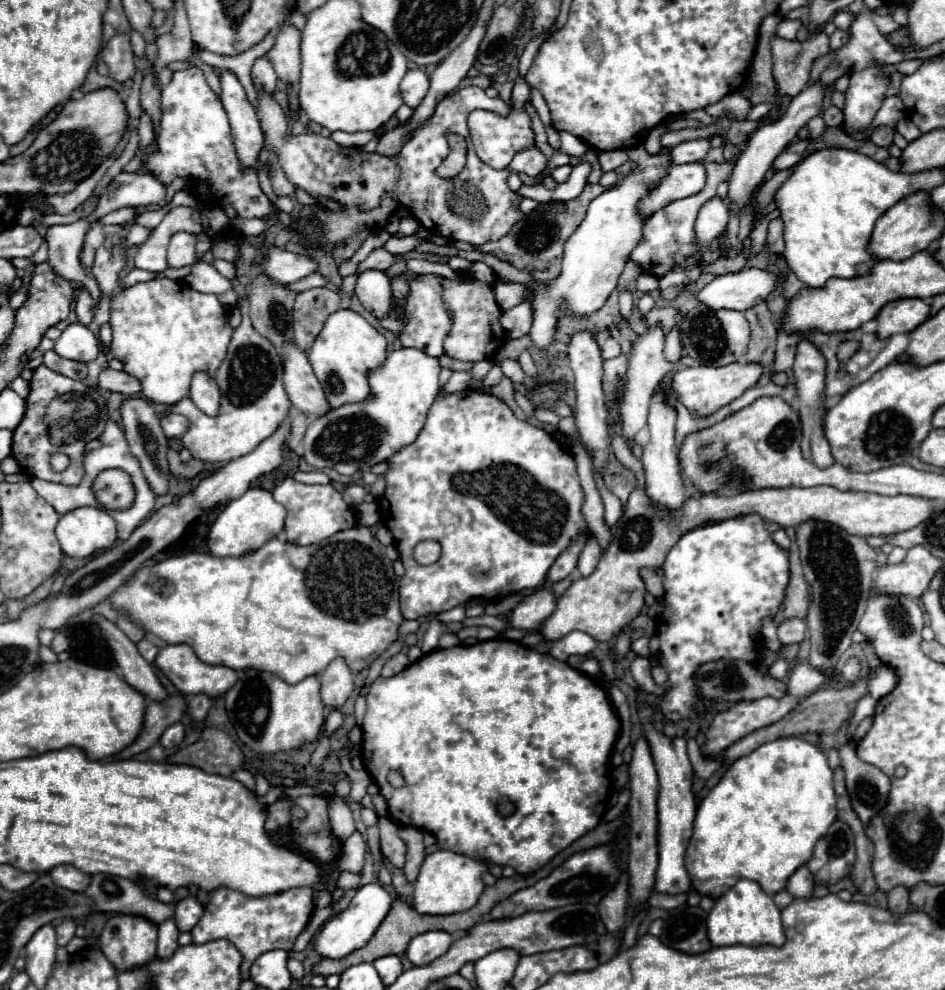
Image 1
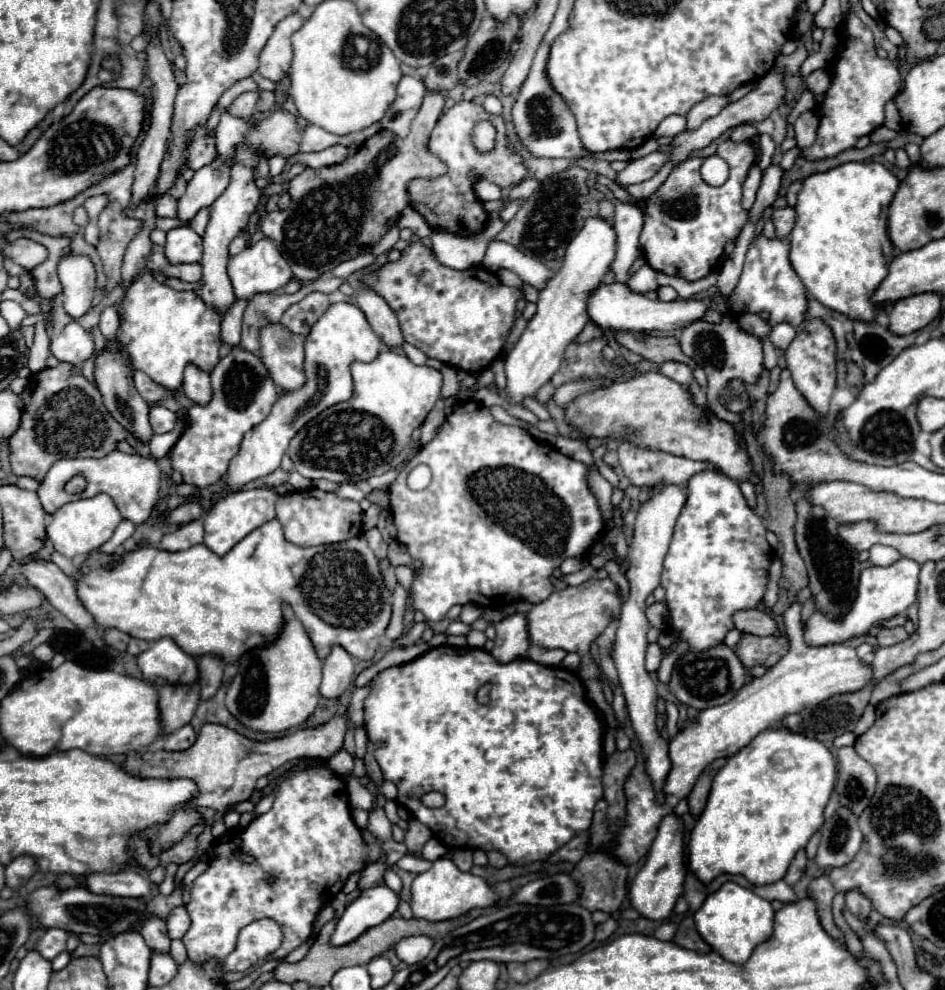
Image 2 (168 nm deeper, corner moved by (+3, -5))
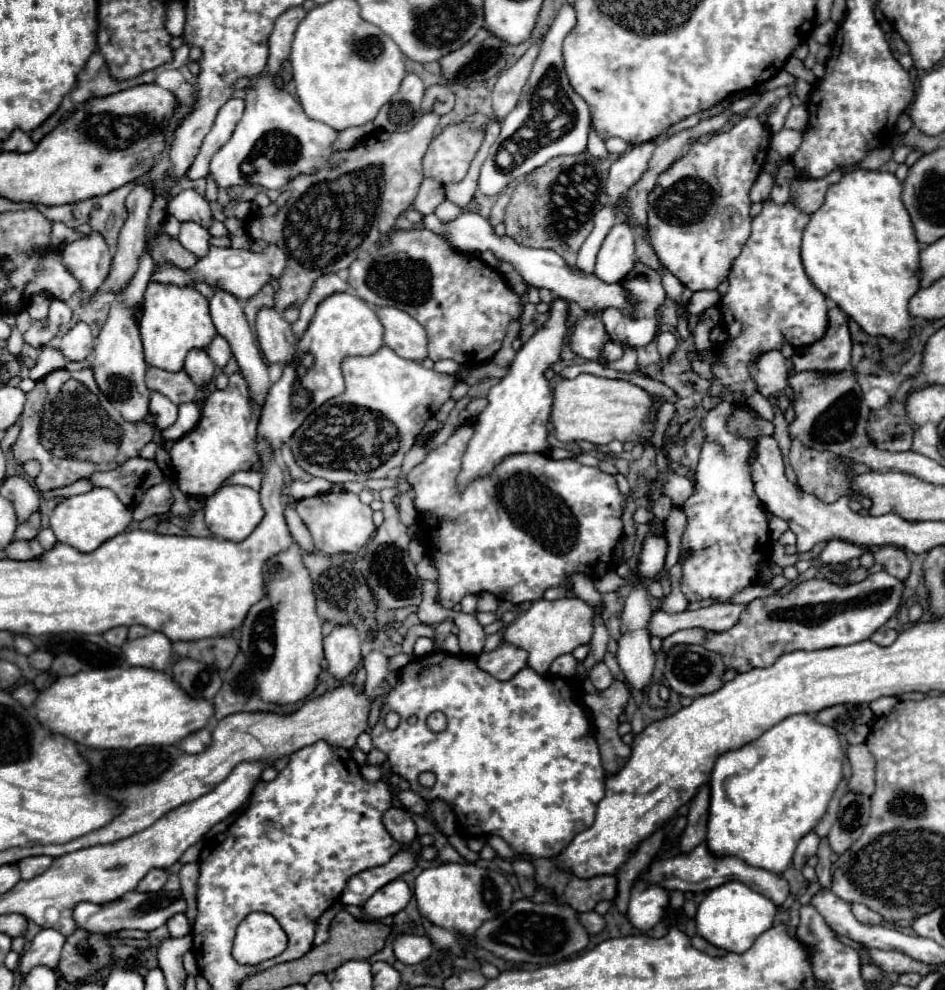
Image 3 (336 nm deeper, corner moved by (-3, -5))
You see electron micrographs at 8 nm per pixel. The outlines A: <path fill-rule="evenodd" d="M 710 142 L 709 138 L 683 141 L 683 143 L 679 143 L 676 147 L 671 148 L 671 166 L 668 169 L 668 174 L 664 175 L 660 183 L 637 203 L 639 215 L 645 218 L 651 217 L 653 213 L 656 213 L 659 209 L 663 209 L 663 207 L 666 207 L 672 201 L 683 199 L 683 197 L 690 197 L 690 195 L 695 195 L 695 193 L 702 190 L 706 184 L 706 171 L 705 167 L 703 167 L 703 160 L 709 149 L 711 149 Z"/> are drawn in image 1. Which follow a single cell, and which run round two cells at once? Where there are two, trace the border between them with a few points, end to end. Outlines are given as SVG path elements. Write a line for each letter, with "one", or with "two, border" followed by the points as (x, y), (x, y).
A: two, border (702, 162), (686, 162), (671, 166)

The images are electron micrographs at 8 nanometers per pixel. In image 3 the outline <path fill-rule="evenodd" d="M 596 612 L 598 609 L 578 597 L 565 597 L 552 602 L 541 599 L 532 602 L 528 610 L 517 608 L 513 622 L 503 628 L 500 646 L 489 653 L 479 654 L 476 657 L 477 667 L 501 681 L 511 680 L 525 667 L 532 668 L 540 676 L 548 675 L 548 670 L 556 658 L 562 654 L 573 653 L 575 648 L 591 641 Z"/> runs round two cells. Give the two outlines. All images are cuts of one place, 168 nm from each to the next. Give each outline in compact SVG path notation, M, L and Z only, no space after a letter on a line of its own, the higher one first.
M565 597L552 602L547 599L536 600L528 610L517 608L513 622L503 628L501 642L525 650L528 655L526 667L532 668L540 676L548 675L548 670L556 658L562 654L573 653L575 648L591 641L596 612L598 609L578 597Z
M501 643L496 650L479 654L476 663L483 672L491 674L497 680L506 681L526 667L527 657L525 650Z

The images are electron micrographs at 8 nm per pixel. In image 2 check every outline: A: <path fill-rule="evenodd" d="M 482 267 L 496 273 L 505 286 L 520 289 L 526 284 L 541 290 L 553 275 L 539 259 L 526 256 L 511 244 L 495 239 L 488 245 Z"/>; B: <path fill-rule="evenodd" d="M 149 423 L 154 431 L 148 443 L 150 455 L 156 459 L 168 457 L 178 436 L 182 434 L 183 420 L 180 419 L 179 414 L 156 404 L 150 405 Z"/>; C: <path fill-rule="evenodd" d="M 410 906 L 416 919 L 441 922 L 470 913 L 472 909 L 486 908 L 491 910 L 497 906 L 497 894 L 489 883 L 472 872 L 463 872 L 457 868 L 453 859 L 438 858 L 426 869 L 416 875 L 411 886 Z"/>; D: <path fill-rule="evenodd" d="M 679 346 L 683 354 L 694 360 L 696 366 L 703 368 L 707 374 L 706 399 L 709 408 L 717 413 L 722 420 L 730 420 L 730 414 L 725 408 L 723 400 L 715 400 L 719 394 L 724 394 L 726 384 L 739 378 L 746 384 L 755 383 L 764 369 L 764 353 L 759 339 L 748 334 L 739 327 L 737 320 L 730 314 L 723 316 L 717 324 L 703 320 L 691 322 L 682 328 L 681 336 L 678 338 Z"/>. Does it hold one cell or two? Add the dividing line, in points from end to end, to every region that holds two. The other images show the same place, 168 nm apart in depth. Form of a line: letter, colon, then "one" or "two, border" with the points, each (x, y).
A: two, border (495, 272), (500, 268), (509, 269), (524, 283)
B: two, border (180, 419), (170, 431), (154, 434)
C: one
D: one

